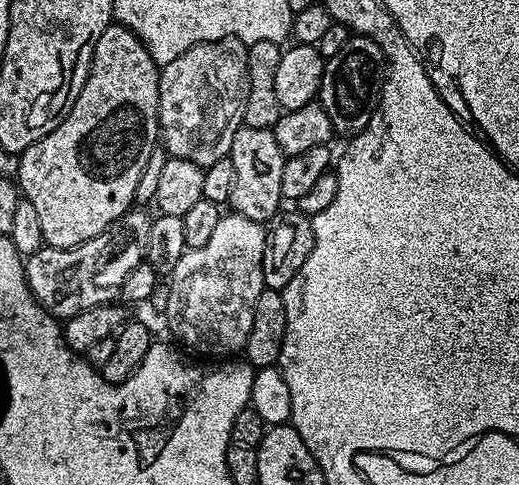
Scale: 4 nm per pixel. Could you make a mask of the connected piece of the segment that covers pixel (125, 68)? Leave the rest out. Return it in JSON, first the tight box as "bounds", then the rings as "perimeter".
{"bounds":[16,21,160,247],"perimeter":[[[117,21],[111,22],[110,26],[104,29],[104,33],[100,33],[100,41],[96,41],[96,49],[90,62],[90,72],[84,81],[84,89],[80,89],[80,97],[76,97],[76,105],[72,105],[68,117],[64,117],[60,121],[60,125],[56,125],[56,129],[52,129],[52,133],[40,137],[40,141],[28,145],[28,149],[24,149],[20,153],[20,158],[16,163],[16,183],[20,188],[21,194],[28,201],[32,201],[32,206],[36,208],[36,214],[40,216],[40,229],[44,229],[44,237],[46,238],[45,246],[75,247],[80,245],[84,241],[108,231],[111,225],[124,212],[131,210],[133,203],[130,202],[133,201],[134,194],[137,193],[138,186],[142,183],[142,174],[148,171],[148,168],[151,166],[154,152],[160,143],[160,132],[158,129],[158,106],[160,105],[159,70],[159,64],[154,62],[154,58],[150,56],[148,49],[140,41],[140,37],[136,37],[121,23]]]}

